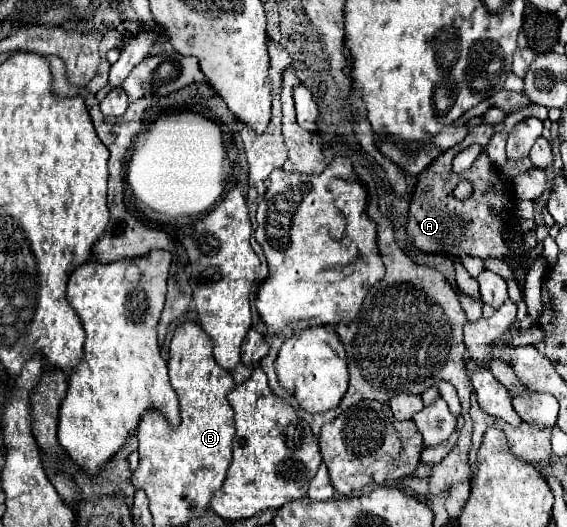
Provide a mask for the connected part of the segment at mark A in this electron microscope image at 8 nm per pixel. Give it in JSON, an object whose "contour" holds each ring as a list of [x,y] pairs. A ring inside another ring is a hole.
{"contour":[[[487,123],[471,127],[469,135],[457,147],[453,147],[453,151],[445,151],[445,155],[441,155],[417,177],[417,185],[409,203],[407,235],[419,251],[439,253],[457,261],[463,261],[465,257],[515,259],[519,255],[519,251],[505,241],[505,231],[509,231],[511,227],[511,217],[515,209],[515,189],[511,181],[503,181],[499,169],[489,161],[489,155],[485,151],[493,133],[493,127]],[[471,143],[481,145],[483,151],[475,159],[471,169],[455,175],[451,171],[453,157],[459,151],[467,149]],[[461,179],[469,179],[475,185],[475,193],[467,201],[459,201],[453,197],[453,189]]]}

